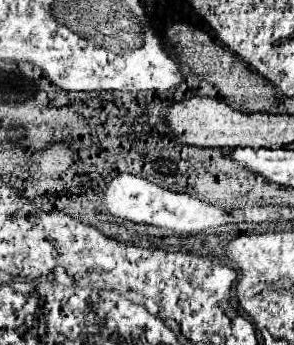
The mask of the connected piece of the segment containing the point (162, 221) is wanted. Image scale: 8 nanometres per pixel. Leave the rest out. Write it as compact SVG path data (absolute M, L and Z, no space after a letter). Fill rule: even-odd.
M129 173L120 174L113 181L109 181L101 199L103 199L107 211L121 219L155 225L155 227L165 227L165 229L173 229L179 233L197 233L197 231L203 231L209 227L219 227L225 223L239 223L239 221L261 223L267 219L267 215L263 213L263 207L249 207L249 209L237 211L233 217L231 213L227 213L221 207L209 205L209 203L205 203L197 197L191 197L187 193L173 193L169 189L163 189L155 183L149 183L149 181Z

